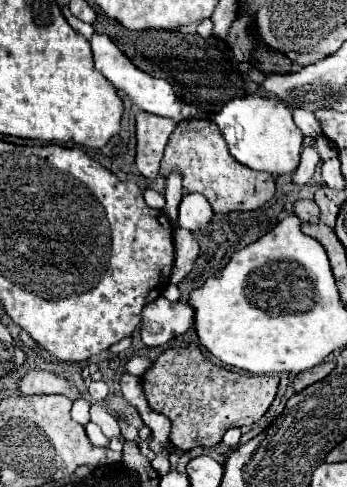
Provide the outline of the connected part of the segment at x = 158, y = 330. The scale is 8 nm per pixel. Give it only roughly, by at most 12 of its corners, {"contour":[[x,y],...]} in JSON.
{"contour":[[158,296],[142,310],[142,342],[156,348],[194,326],[188,300]]}

